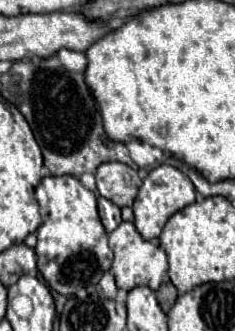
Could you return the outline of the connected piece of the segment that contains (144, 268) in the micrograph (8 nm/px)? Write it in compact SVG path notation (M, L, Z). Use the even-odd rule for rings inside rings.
M123 221L113 233L109 233L109 247L115 253L115 261L113 261L111 271L115 275L115 281L117 281L119 289L131 291L137 285L145 285L145 287L149 287L153 291L159 289L163 277L169 271L167 255L159 245L155 245L151 241L145 241L133 223Z

